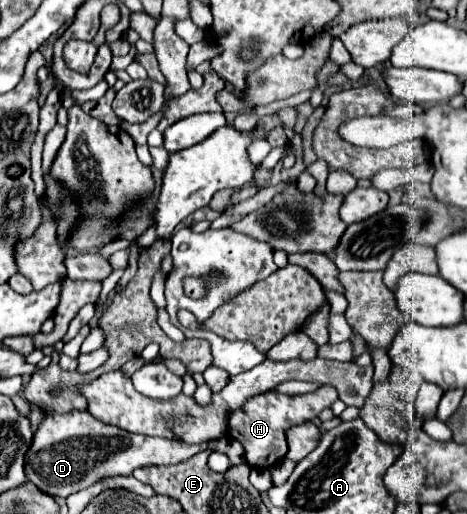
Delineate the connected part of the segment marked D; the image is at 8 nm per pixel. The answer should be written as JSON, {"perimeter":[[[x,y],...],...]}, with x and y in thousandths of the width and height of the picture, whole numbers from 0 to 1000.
{"perimeter":[[[186,798],[148,802],[148,805],[96,805],[84,837],[71,848],[71,864],[54,883],[54,922],[92,957],[122,969],[126,965],[143,969],[148,961],[178,953],[216,930],[276,926],[289,911],[302,907],[383,903],[435,875],[482,879],[482,872],[469,868],[469,856],[396,868],[396,864],[370,864],[353,852],[281,844],[272,837],[195,813]]]}

